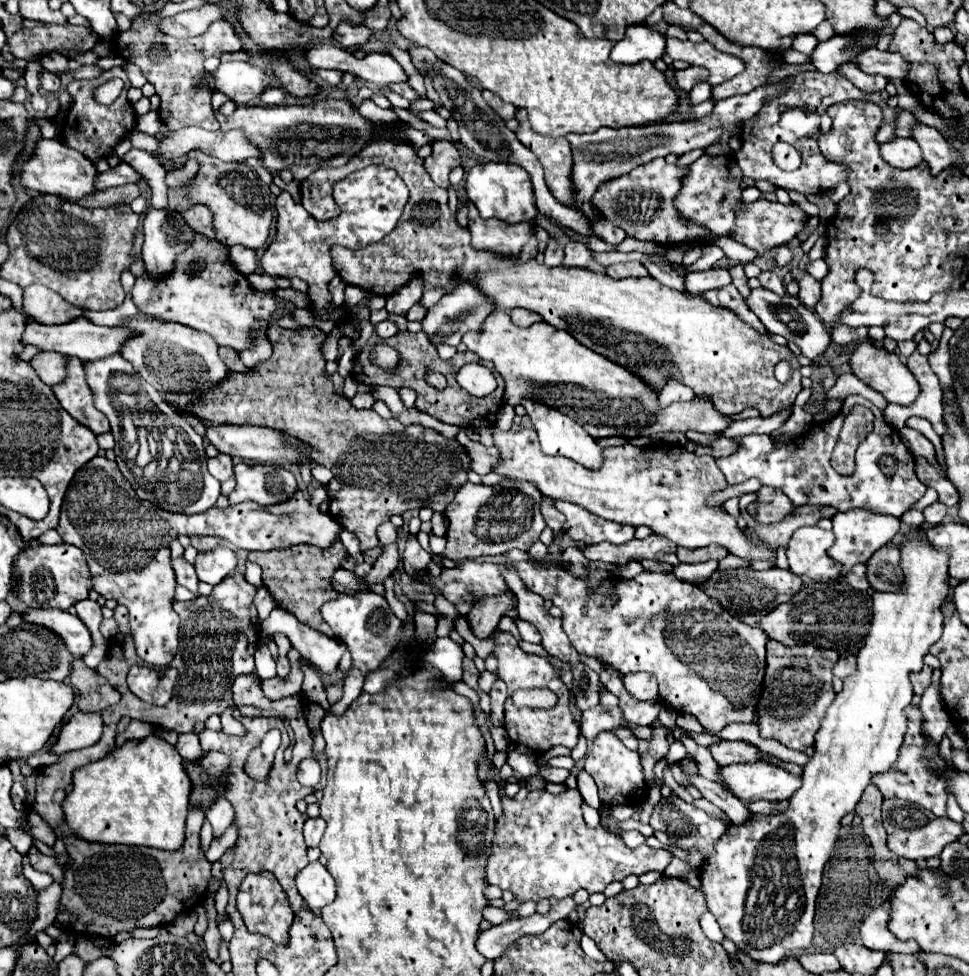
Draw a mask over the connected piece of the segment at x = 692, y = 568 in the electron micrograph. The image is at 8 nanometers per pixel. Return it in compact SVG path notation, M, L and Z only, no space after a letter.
M709 560L703 564L679 564L673 568L673 574L681 580L687 580L687 582L701 586L715 570L717 570L717 562Z

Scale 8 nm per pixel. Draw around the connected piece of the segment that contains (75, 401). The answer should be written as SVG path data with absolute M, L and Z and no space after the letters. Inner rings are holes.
M67 358L67 378L53 388L61 406L95 434L109 432L109 420L95 408L93 392L85 380L85 366L79 358Z

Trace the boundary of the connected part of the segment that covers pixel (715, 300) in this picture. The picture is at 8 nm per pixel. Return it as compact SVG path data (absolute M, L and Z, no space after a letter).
M729 284L727 288L719 288L719 290L709 290L703 294L711 304L717 304L717 306L725 306L733 312L737 312L747 324L751 324L753 328L757 328L759 332L765 334L765 326L759 322L759 318L747 308L745 304L745 298L737 292L737 288L733 284Z

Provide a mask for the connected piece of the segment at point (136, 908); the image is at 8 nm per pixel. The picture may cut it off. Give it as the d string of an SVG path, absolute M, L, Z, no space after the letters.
M191 808L185 826L185 844L175 852L91 844L75 836L65 840L73 858L71 870L65 874L63 896L57 922L81 936L113 938L123 930L157 928L173 922L175 916L193 910L205 898L211 864L199 850L199 830L205 820L203 808Z

